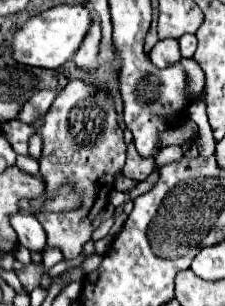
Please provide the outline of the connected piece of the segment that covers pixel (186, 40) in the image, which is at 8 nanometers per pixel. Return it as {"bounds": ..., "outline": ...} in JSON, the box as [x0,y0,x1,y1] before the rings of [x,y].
{"bounds":[179,34,197,58],"outline":[[[185,34],[179,38],[179,46],[181,46],[181,56],[183,58],[191,58],[195,54],[197,48],[197,38],[195,34]]]}

